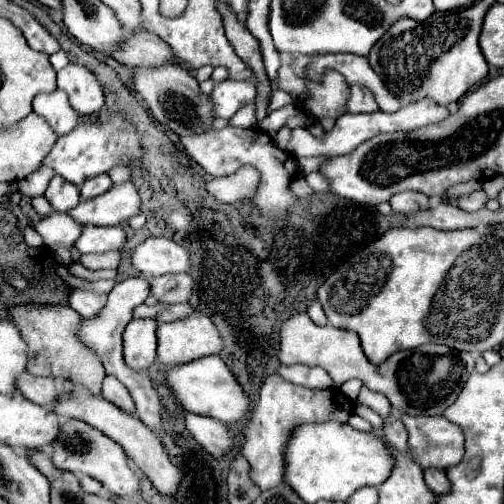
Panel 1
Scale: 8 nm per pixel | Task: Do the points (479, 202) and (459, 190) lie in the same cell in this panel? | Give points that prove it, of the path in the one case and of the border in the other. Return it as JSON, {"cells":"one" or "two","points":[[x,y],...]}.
{"cells":"two","points":[[455,202],[463,196],[468,196],[471,193],[474,193],[475,191],[479,191],[479,189],[483,189]]}

